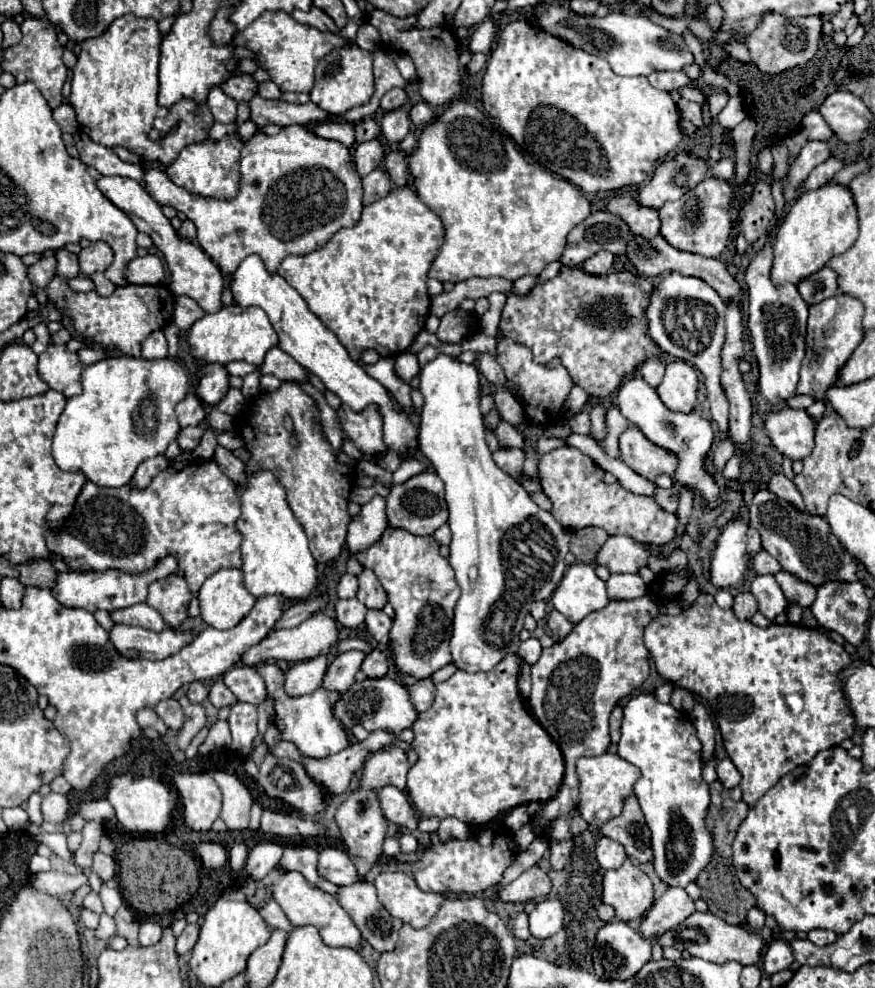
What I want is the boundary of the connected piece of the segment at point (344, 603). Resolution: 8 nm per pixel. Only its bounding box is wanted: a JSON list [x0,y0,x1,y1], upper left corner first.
[336,598,368,628]

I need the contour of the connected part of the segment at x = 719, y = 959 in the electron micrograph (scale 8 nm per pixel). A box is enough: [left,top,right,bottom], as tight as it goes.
[652,912,764,964]

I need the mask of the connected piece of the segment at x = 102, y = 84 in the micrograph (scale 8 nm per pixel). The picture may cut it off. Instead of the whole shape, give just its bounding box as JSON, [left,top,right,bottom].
[68,14,214,166]

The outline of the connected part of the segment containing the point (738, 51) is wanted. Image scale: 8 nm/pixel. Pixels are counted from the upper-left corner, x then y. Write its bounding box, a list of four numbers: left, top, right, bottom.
[726,42,752,64]

